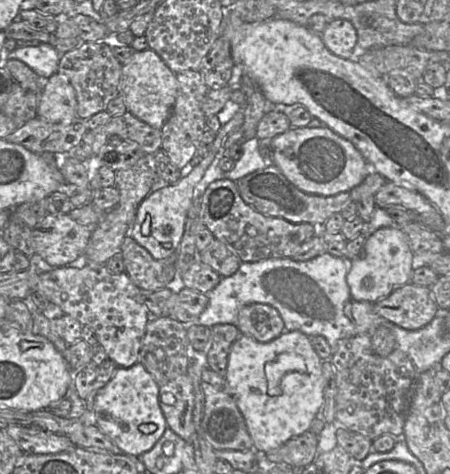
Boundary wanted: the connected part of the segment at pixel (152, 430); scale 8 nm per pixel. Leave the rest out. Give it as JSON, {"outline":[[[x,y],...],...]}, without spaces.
{"outline":[[[140,361],[129,368],[117,367],[111,380],[98,391],[92,422],[120,452],[138,458],[163,436],[168,426],[159,405],[159,387]]]}

